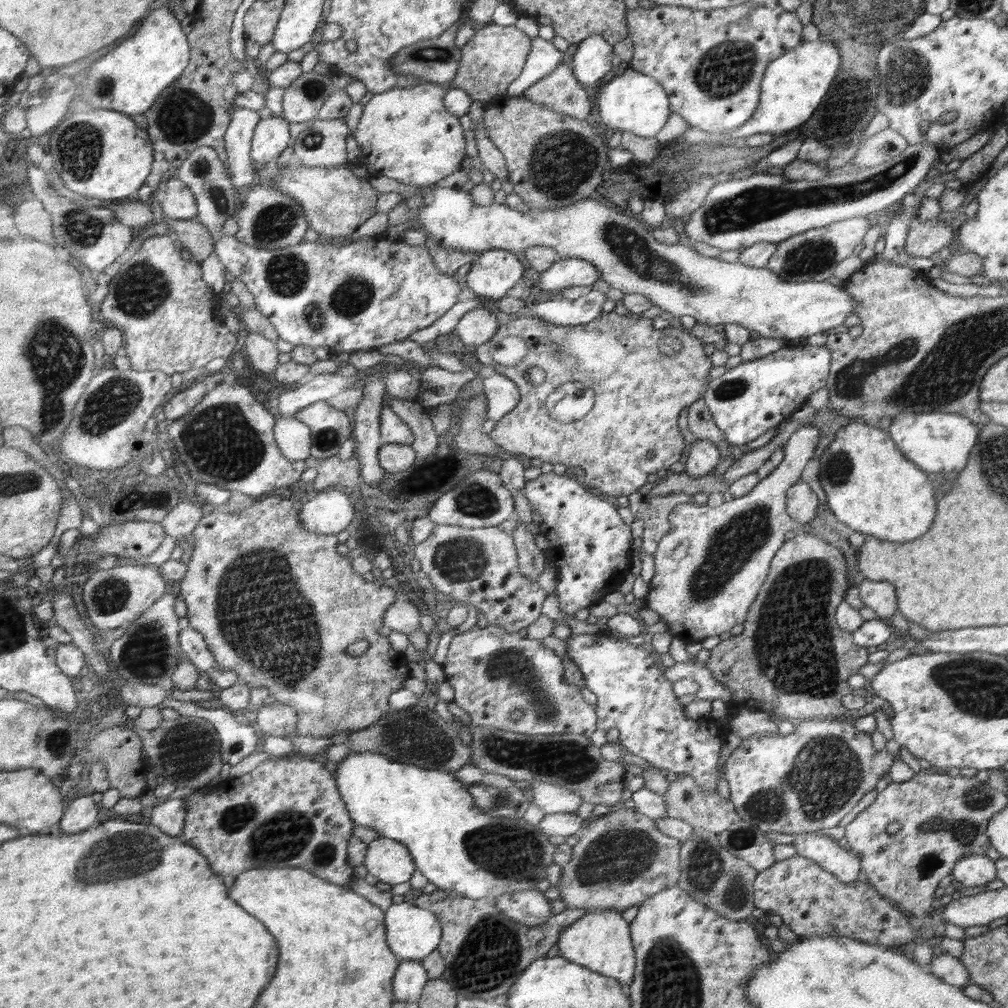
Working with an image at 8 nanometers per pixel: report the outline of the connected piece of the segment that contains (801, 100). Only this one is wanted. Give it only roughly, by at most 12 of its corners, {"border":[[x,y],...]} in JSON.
{"border":[[805,40],[763,76],[764,100],[739,128],[786,134],[838,74],[828,41]]}

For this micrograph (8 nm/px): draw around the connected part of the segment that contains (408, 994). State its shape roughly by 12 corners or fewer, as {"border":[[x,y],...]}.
{"border":[[402,960],[395,1000],[418,1002],[429,982],[420,961]]}

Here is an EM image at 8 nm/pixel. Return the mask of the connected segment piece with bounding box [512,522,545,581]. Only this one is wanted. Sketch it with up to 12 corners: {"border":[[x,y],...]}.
{"border":[[522,522],[512,536],[520,572],[536,581],[545,569],[542,549]]}

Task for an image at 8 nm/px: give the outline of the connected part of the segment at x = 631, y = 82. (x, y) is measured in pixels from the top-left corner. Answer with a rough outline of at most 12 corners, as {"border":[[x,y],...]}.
{"border":[[628,68],[595,95],[615,130],[655,137],[672,114],[655,79]]}

